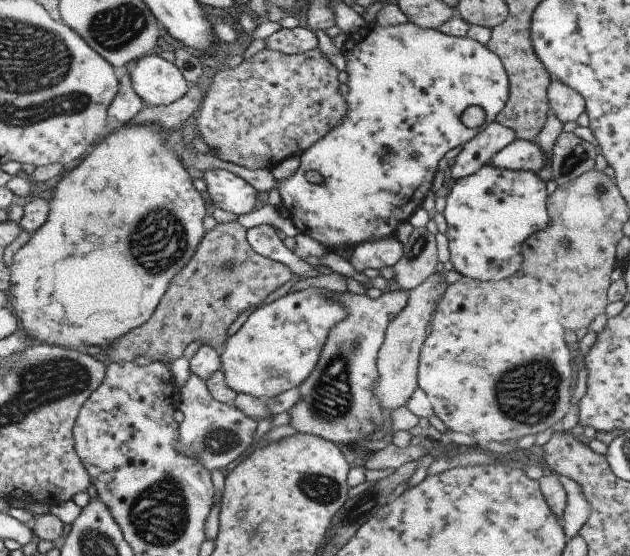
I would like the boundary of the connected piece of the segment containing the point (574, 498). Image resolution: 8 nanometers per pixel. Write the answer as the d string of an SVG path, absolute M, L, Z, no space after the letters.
M557 475L557 482L565 490L565 506L563 508L561 528L568 540L577 535L589 516L589 504L583 496L581 486L570 478Z

